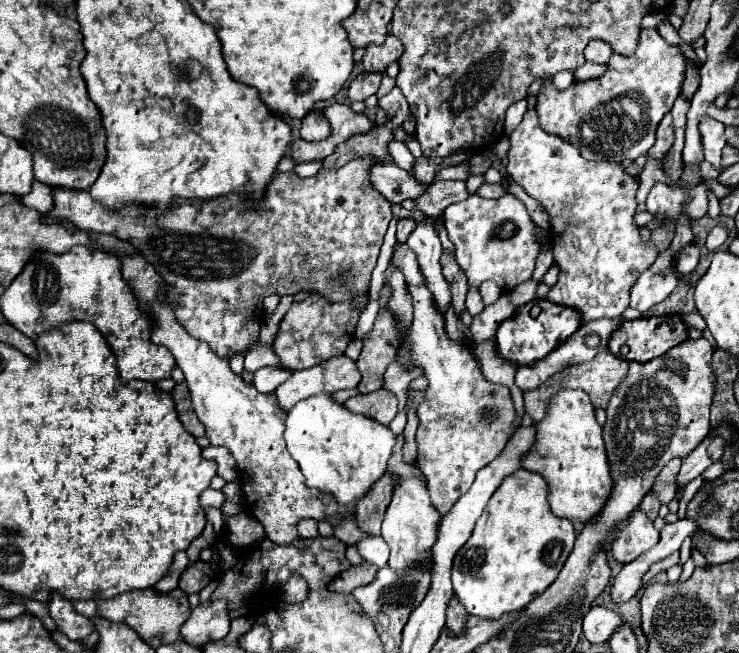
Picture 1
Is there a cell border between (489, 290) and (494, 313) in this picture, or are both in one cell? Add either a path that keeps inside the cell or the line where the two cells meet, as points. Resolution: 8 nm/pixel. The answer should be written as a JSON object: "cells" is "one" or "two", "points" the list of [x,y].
{"cells":"two","points":[[486,305],[496,302],[499,299],[499,296],[502,294],[503,290]]}

